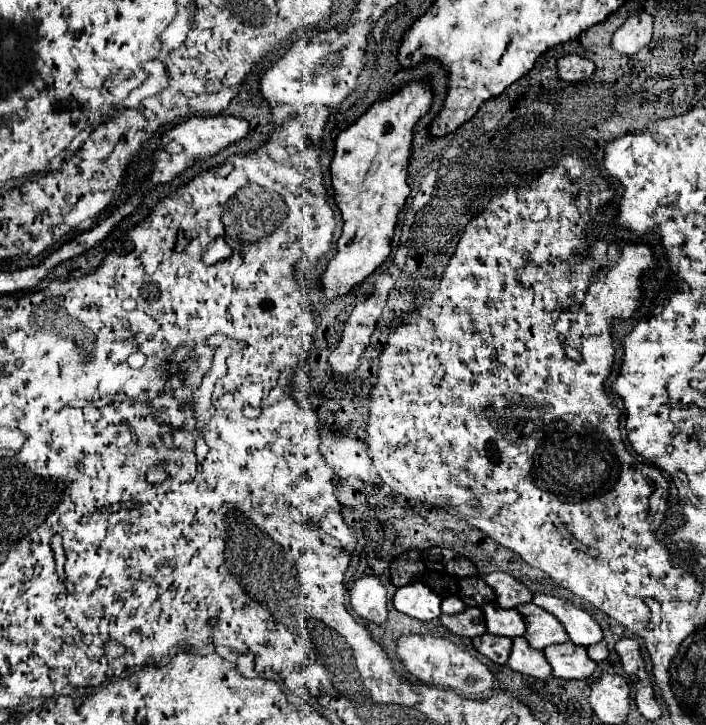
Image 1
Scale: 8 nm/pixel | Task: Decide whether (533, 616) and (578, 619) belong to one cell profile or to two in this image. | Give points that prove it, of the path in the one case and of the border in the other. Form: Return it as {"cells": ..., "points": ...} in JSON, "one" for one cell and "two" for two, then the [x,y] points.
{"cells":"two","points":[[530,603],[535,604],[538,608],[543,608],[547,613],[553,614],[554,618],[562,624],[569,641]]}

